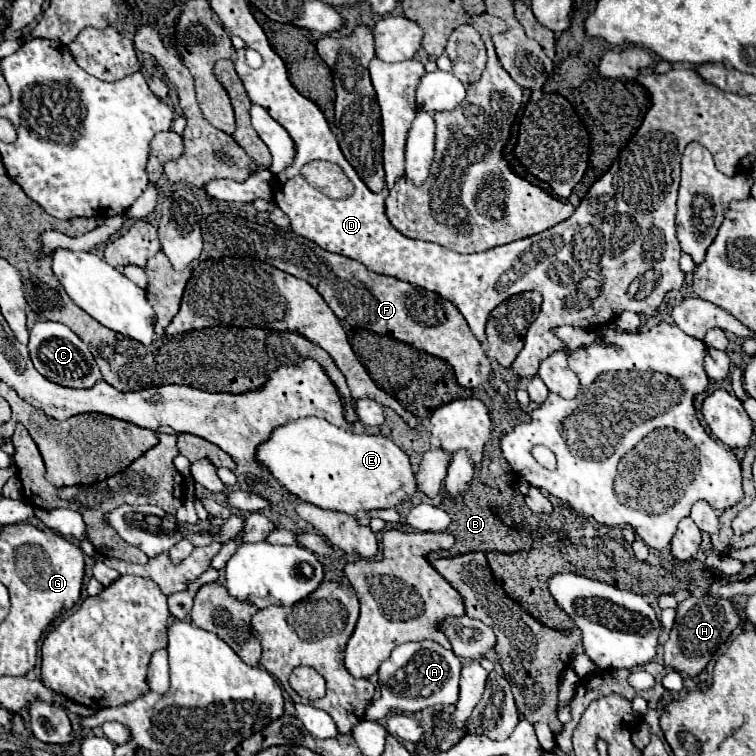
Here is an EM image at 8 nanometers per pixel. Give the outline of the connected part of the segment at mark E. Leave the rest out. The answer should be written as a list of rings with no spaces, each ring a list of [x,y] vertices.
[[[302,418],[276,428],[268,442],[260,444],[256,460],[300,500],[346,514],[394,508],[416,492],[412,462],[390,438],[354,434],[322,418]]]

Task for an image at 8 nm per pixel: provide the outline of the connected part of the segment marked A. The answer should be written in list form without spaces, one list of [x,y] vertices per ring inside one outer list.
[[[418,640],[400,644],[400,648],[394,648],[390,658],[382,662],[378,670],[378,686],[380,686],[380,700],[372,702],[366,710],[366,720],[380,720],[390,710],[406,710],[406,712],[418,712],[422,708],[430,706],[452,706],[458,700],[460,694],[460,672],[462,662],[460,658],[444,648],[442,644],[436,644],[434,640]]]

